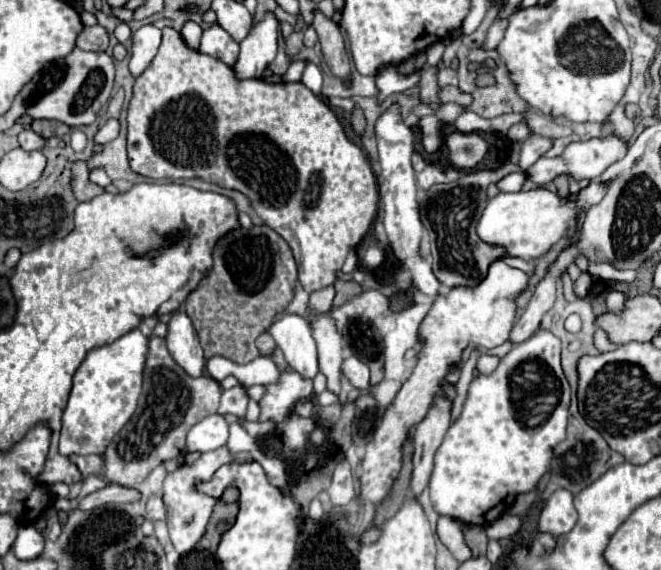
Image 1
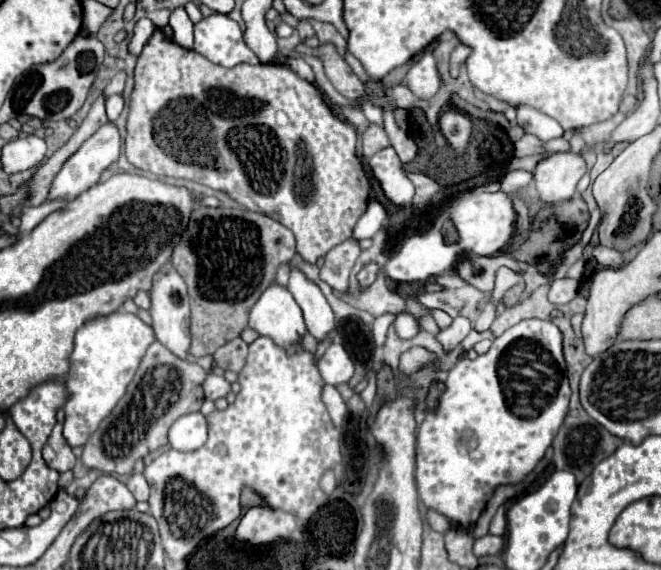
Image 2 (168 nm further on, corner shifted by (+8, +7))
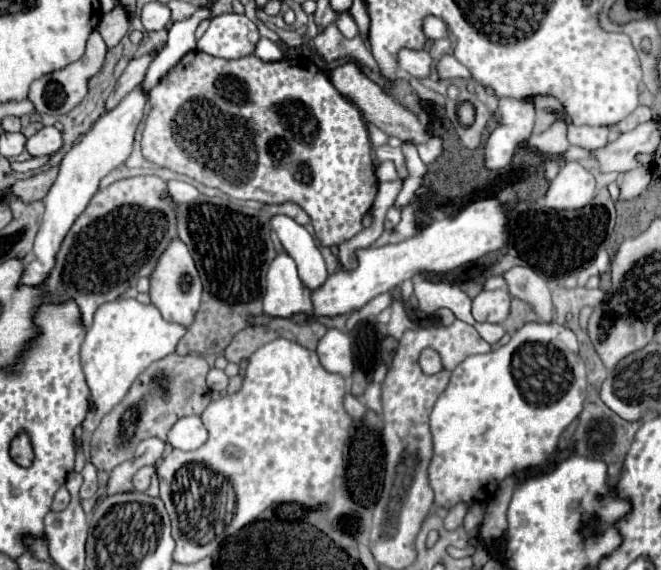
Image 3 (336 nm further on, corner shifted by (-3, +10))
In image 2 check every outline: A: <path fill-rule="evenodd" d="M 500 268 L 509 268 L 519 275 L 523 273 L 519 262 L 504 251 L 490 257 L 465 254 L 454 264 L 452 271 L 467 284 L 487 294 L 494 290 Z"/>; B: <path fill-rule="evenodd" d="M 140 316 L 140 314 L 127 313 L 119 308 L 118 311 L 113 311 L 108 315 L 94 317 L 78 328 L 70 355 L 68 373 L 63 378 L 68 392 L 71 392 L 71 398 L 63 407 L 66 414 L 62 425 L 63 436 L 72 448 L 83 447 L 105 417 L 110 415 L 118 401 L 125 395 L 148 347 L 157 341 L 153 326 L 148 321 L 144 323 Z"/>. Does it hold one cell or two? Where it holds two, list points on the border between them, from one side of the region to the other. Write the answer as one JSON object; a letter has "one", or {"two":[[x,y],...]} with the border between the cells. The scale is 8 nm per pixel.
{"A":"one","B":"one"}

